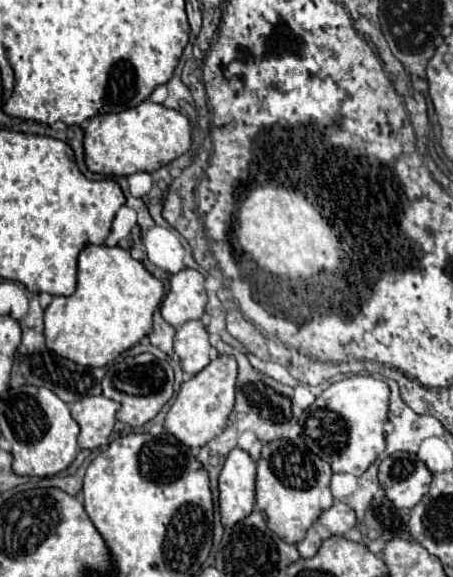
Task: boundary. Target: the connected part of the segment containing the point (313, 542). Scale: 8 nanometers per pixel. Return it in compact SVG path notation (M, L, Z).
M310 527L310 529L308 529L308 533L306 533L306 537L304 537L296 547L298 547L298 551L300 551L300 555L302 555L302 557L314 557L314 555L316 555L316 551L320 549L320 545L322 545L320 535L316 533L316 529L314 529L314 527Z

